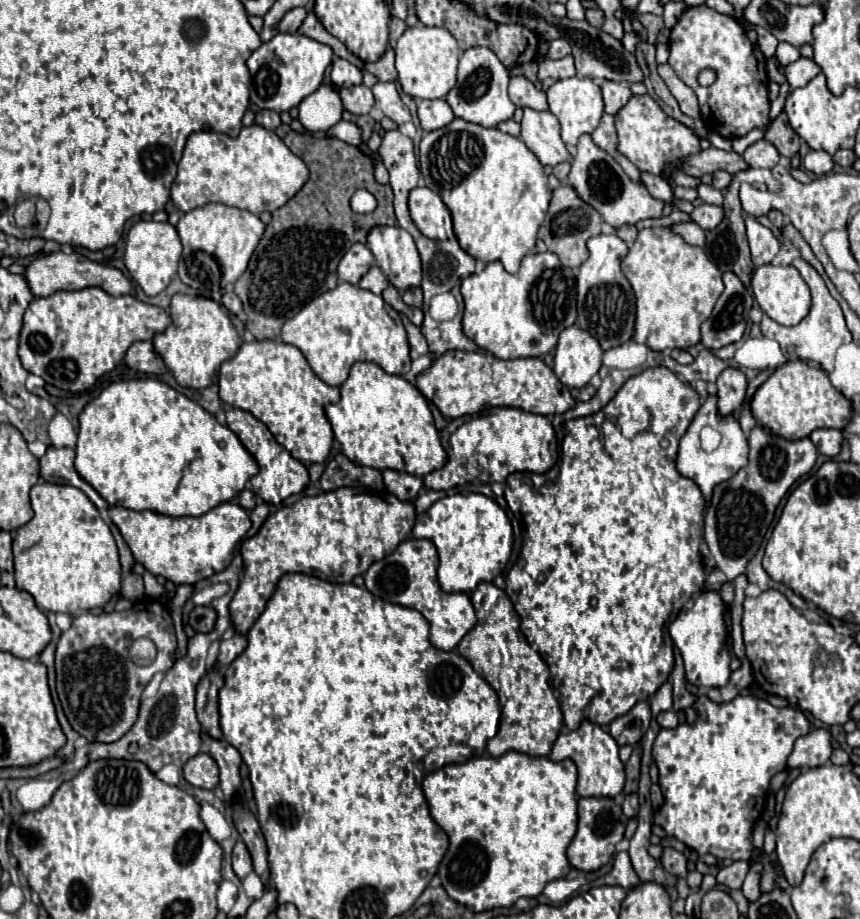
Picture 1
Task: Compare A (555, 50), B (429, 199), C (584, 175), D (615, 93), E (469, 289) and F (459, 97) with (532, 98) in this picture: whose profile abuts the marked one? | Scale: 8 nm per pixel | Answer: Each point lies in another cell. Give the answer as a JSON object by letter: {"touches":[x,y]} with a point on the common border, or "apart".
{"A":"apart","B":"apart","C":"apart","D":"apart","E":"apart","F":{"touches":[508,93]}}

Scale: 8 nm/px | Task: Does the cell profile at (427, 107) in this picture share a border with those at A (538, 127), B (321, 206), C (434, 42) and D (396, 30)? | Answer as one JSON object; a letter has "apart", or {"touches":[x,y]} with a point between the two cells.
{"A":"apart","B":"apart","C":{"touches":[430,99]},"D":"apart"}

